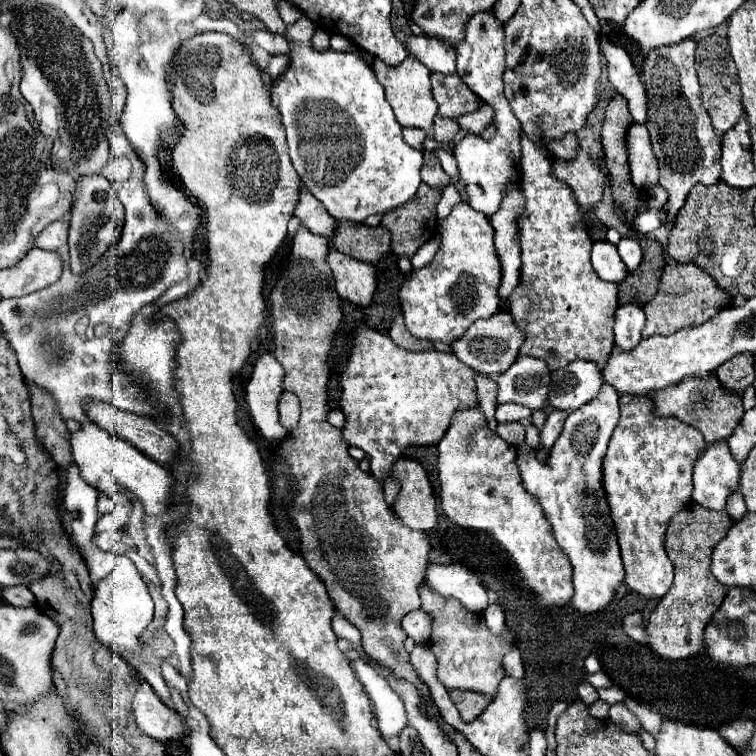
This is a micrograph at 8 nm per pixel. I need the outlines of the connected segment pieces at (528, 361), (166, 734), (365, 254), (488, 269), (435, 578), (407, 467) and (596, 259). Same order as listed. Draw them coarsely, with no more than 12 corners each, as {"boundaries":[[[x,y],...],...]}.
{"boundaries":[[[518,357],[498,377],[498,405],[544,409],[550,369]],[[144,679],[132,701],[138,727],[164,743],[186,739],[182,717]],[[338,221],[340,253],[378,263],[392,251],[382,225]],[[466,201],[400,287],[408,331],[452,345],[500,311],[494,229]],[[460,563],[428,565],[424,581],[474,613],[488,607],[486,589]],[[400,457],[392,473],[402,491],[392,509],[406,527],[436,525],[426,469]],[[594,243],[592,265],[604,281],[620,283],[628,275],[616,247]]]}

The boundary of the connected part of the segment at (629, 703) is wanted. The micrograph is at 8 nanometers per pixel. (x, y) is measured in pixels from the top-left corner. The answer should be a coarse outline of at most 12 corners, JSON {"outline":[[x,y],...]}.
{"outline":[[628,697],[626,707],[652,737],[660,731],[662,717]]}

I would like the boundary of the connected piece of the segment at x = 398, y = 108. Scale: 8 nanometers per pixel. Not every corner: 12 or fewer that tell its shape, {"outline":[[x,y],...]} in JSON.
{"outline":[[416,57],[398,67],[374,59],[386,101],[402,127],[432,139],[438,105],[430,71]]}

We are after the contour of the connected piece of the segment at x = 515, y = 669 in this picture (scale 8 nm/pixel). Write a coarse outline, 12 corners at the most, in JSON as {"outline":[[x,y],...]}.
{"outline":[[512,649],[504,657],[508,675],[524,677],[520,651]]}

